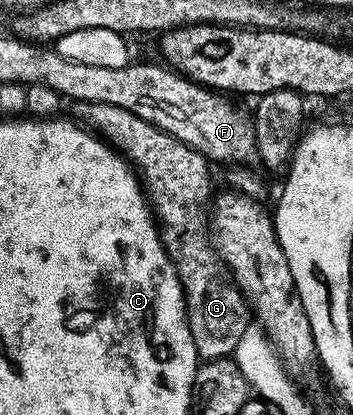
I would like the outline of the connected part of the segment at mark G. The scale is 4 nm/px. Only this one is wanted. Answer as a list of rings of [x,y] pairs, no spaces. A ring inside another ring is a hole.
[[[75,102],[72,109],[75,114],[73,117],[81,125],[97,132],[103,142],[110,143],[134,167],[138,181],[142,183],[146,200],[150,203],[154,221],[158,223],[158,237],[162,239],[162,247],[166,249],[166,255],[170,257],[170,263],[178,273],[186,297],[186,323],[192,332],[192,344],[196,344],[199,359],[231,357],[236,344],[240,344],[240,336],[244,336],[244,332],[252,325],[252,311],[241,288],[230,277],[229,270],[222,265],[222,260],[210,241],[208,207],[212,202],[211,163],[198,150],[193,150],[188,144],[176,140],[176,136],[156,128],[156,124],[148,124],[148,120],[140,120],[140,116],[127,112],[125,108],[116,108],[116,104]]]

